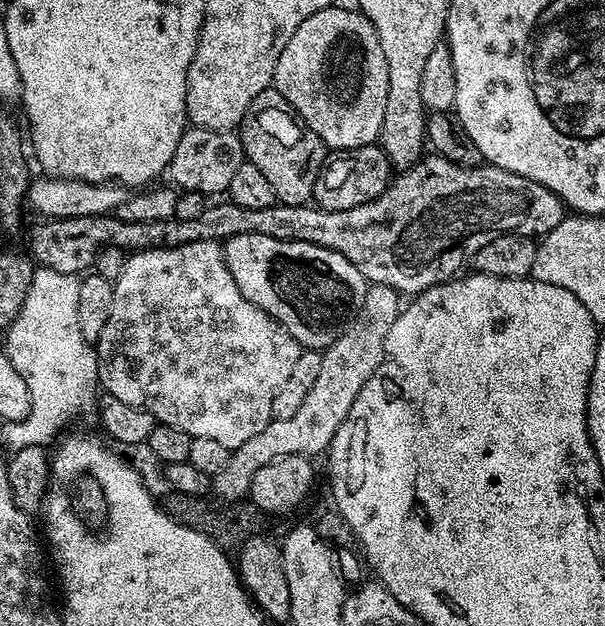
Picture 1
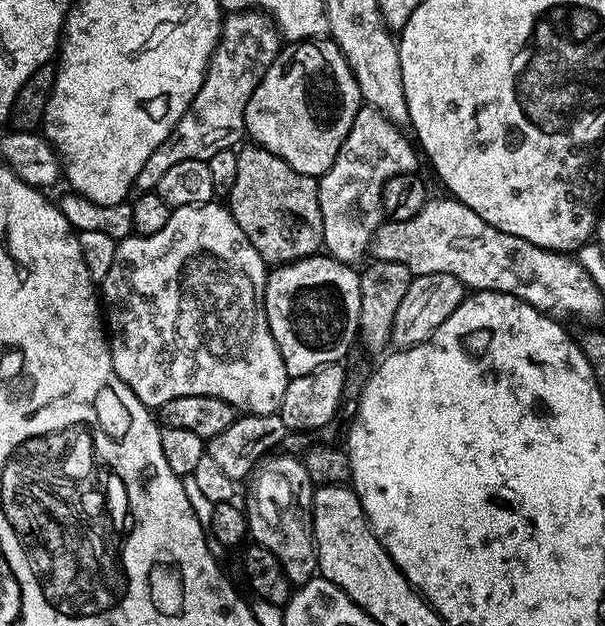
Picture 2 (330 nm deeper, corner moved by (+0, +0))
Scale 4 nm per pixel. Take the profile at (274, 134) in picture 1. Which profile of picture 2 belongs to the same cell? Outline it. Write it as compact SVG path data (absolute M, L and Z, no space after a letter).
M251 142L245 143L236 157L238 174L234 177L234 186L228 191L226 207L234 222L242 226L242 234L250 238L250 246L258 250L265 265L289 264L317 255L324 247L317 177L300 174L278 158L278 154L270 154L270 150Z

